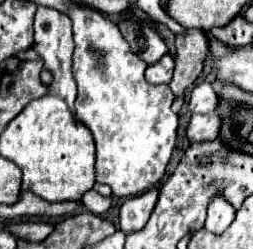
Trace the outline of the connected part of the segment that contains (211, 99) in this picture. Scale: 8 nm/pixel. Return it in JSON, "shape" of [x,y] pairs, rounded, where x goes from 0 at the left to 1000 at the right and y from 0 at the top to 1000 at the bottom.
{"shape":[[[794,329],[763,353],[755,394],[747,394],[747,442],[787,450],[787,458],[826,458],[850,450],[866,426],[866,378],[850,369],[834,329]]]}

